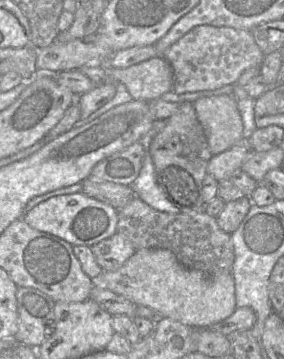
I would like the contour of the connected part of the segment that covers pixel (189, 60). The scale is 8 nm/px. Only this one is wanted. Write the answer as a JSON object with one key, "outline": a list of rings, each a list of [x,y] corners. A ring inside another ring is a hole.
{"outline":[[[200,25],[182,36],[171,45],[162,57],[167,60],[173,70],[172,91],[176,94],[215,90],[229,84],[236,84],[239,77],[249,68],[260,67],[264,54],[256,44],[254,37],[248,30],[238,30],[231,27],[214,27]]]}

